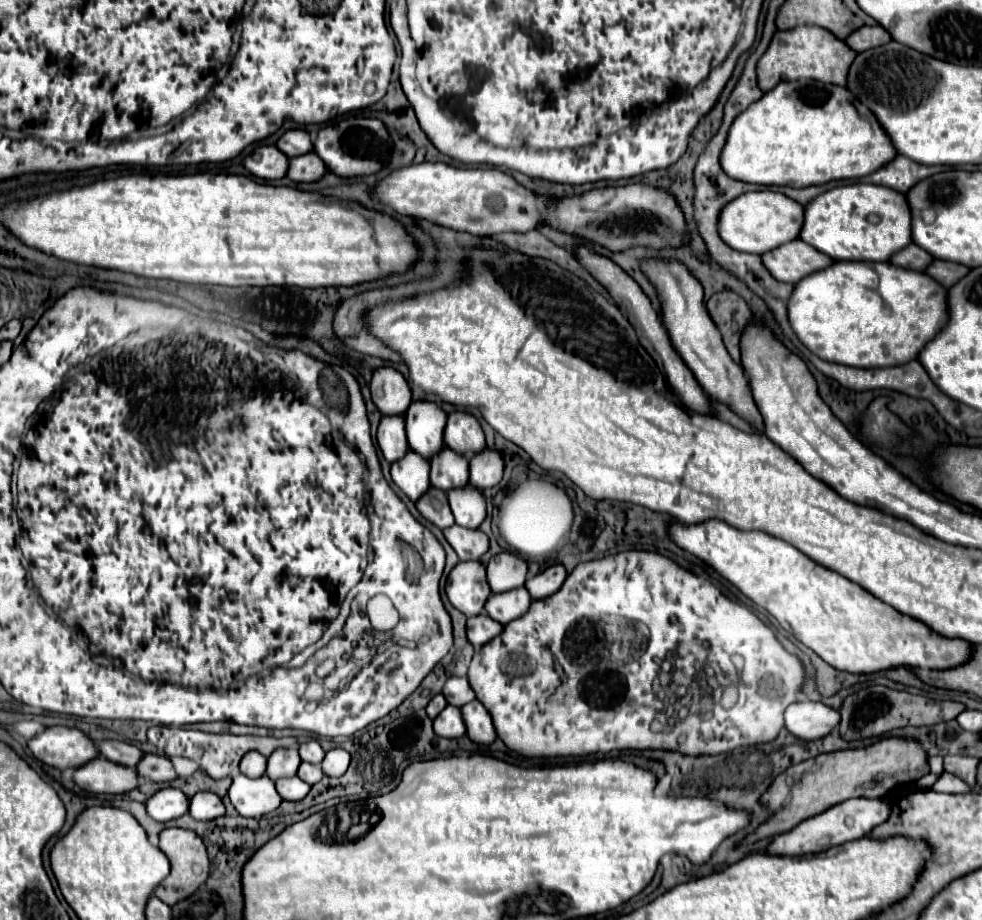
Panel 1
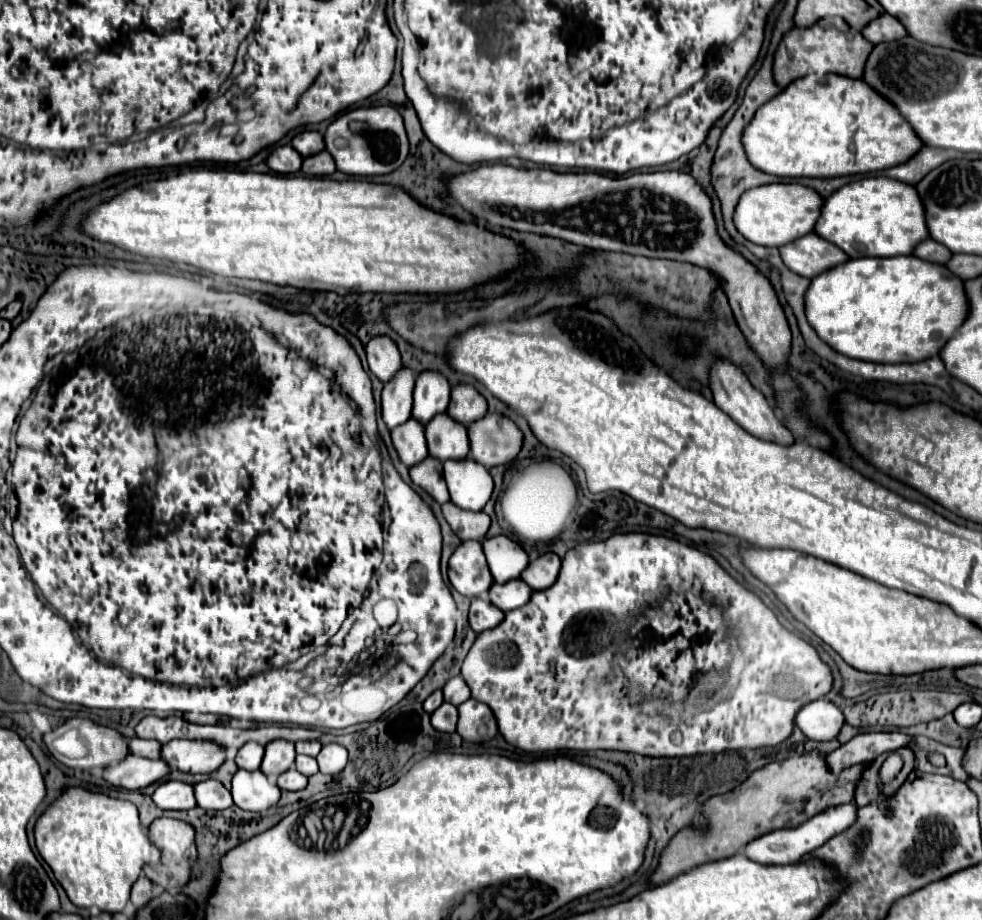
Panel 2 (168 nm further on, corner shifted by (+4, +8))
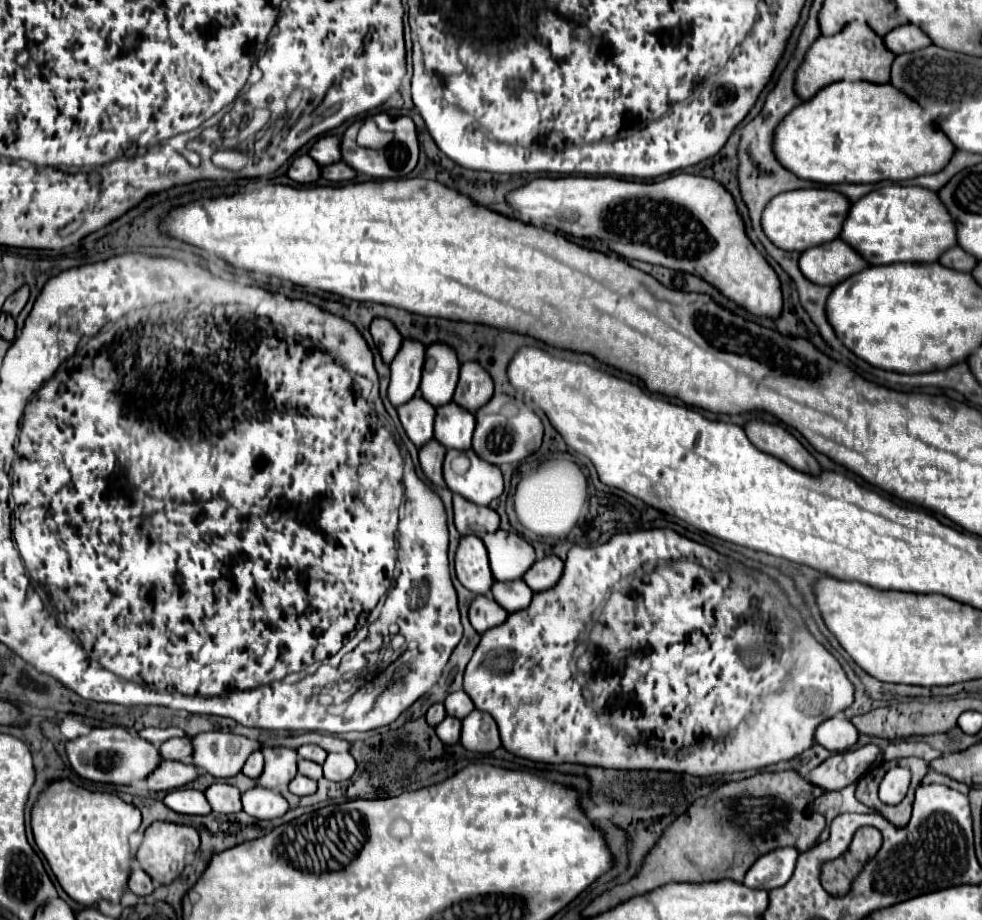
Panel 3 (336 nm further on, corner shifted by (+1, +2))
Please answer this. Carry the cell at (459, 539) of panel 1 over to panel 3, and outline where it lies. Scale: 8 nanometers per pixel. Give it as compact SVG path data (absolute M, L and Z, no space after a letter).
M453 494L453 512L455 526L461 536L477 536L483 538L499 528L499 514L487 506L473 506L473 502L465 502L459 494Z

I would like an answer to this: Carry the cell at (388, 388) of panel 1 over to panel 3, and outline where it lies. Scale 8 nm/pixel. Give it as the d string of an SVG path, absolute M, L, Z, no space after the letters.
M377 318L371 324L371 336L373 336L375 346L381 352L383 362L389 366L393 362L393 358L397 356L397 352L401 350L401 342L403 342L401 334L397 332L397 328L389 320Z

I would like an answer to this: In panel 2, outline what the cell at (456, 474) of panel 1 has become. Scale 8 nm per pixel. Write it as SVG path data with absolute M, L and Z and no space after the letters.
M442 412L442 416L434 416L434 420L426 424L426 440L430 456L440 460L462 460L470 452L466 428L462 428L462 424L454 424L446 412Z

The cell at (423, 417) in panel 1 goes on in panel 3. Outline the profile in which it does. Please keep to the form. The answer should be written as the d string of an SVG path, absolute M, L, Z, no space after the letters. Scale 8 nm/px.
M431 344L423 366L423 378L419 392L433 406L445 406L453 400L453 392L459 378L459 362L455 352L445 344Z

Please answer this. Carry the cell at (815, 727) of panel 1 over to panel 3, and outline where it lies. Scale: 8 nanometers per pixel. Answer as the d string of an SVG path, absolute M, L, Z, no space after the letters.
M841 714L821 722L815 730L815 742L831 752L845 752L857 742L857 728Z

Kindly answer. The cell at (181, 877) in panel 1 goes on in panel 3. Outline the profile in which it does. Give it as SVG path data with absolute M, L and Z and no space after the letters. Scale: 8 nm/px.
M153 822L145 830L145 838L137 850L137 862L139 866L151 876L157 884L171 884L185 868L185 856L195 854L199 850L199 834L191 826L173 824L173 822Z

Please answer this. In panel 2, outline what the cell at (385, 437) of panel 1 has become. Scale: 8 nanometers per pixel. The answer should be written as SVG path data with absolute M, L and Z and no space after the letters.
M404 366L394 374L394 380L390 380L390 384L384 384L382 418L390 430L398 424L404 424L410 418L414 382L414 372Z

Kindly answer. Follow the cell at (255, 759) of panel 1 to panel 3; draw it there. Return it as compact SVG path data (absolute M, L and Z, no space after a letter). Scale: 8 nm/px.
M255 750L247 758L247 762L245 762L245 766L243 766L241 772L245 776L249 776L249 778L259 778L261 776L261 772L263 772L263 754L261 754L261 750Z

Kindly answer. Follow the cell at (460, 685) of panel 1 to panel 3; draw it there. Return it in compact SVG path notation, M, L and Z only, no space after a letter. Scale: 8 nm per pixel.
M457 690L445 698L445 708L447 708L449 716L465 718L465 714L469 714L475 706L473 706L471 698L465 694L465 690Z

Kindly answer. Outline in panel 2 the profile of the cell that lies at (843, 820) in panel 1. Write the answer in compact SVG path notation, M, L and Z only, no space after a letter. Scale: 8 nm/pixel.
M840 804L834 808L828 808L826 812L810 818L808 822L800 824L798 828L784 828L784 830L774 830L766 836L760 836L756 840L752 840L746 848L744 848L744 856L748 856L754 862L760 864L794 864L798 862L804 854L816 850L818 846L822 846L824 842L828 842L832 836L840 834L842 830L846 830L852 822L856 820L856 808L852 804Z

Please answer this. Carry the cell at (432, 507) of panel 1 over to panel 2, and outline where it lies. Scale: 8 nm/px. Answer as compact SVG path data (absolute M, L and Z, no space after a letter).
M428 456L426 460L422 460L422 464L414 464L414 468L410 468L410 478L440 504L450 500L446 482L442 480L442 460L434 460L434 456Z

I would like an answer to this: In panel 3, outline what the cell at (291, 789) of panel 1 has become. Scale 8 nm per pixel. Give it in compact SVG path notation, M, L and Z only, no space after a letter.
M297 774L291 782L289 782L289 790L297 796L307 796L313 794L317 790L317 782L311 778L305 778L303 774Z

